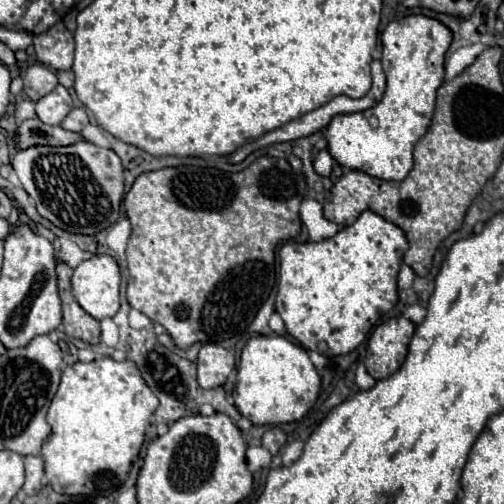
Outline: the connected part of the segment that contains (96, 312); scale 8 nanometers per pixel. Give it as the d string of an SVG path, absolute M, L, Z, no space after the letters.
M91 256L73 270L73 296L95 320L119 312L121 272L111 256Z

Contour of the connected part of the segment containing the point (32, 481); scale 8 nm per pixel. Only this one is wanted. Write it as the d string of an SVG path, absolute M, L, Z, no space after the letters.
M25 456L23 490L27 496L33 496L41 488L41 478L43 478L43 458L41 456Z

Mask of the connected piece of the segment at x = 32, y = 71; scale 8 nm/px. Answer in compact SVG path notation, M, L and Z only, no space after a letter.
M37 62L37 64L31 64L27 68L23 82L25 82L25 88L23 90L35 102L41 96L49 94L57 86L57 74L49 66L43 66L43 64Z

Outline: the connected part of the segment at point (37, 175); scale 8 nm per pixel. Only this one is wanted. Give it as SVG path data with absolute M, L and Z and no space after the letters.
M75 142L71 146L29 146L27 150L17 148L11 166L27 194L35 200L37 212L67 232L97 234L119 218L119 206L125 192L123 166L119 156L109 148L99 148L91 142Z

